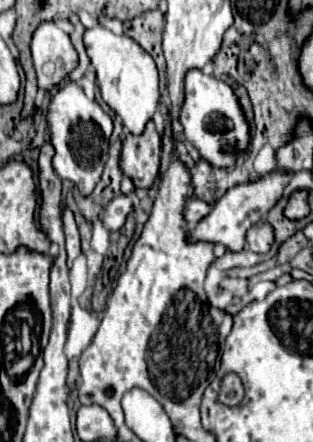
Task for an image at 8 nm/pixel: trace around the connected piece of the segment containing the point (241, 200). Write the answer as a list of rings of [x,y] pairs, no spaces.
[[[276,171],[276,173],[260,177],[256,183],[244,183],[244,185],[236,185],[234,189],[228,189],[226,195],[212,205],[212,211],[196,227],[188,229],[186,241],[188,243],[204,241],[204,243],[214,243],[214,245],[224,245],[224,249],[232,253],[242,251],[246,245],[246,231],[252,225],[256,225],[262,219],[262,215],[268,213],[276,205],[288,181],[290,181],[290,175]]]

